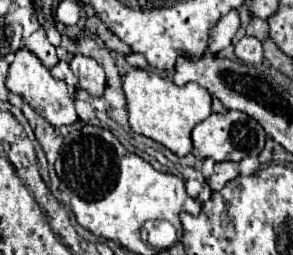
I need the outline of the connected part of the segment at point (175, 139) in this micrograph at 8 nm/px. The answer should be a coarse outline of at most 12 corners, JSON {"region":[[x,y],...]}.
{"region":[[142,68],[124,76],[132,132],[176,156],[212,114],[198,84]]}

